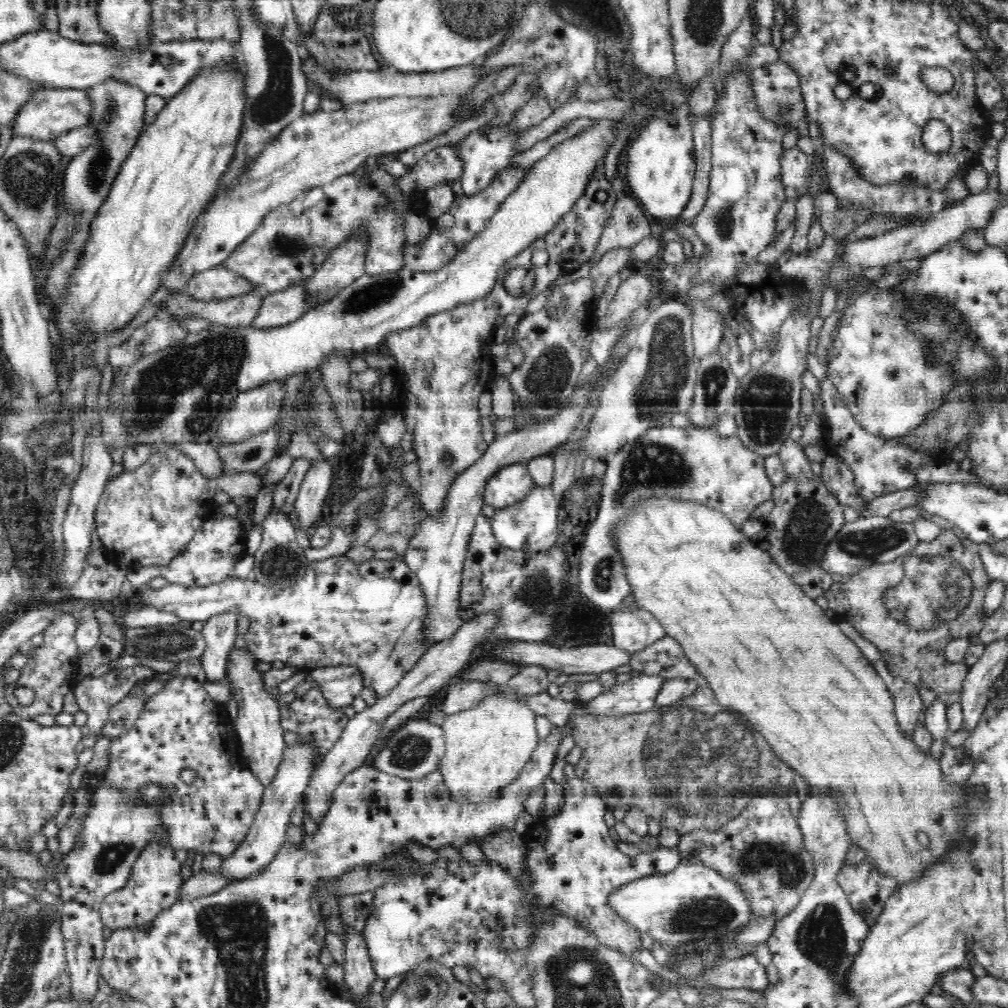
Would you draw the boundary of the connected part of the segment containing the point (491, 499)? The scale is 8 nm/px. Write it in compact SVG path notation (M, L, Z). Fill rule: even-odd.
M506 466L496 473L494 478L488 480L484 490L484 503L495 509L514 506L524 502L536 488L536 483L526 466Z

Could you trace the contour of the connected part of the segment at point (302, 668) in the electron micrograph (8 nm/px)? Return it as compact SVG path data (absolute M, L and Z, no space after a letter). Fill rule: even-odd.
M345 555L334 556L322 562L309 562L306 574L294 584L294 586L286 588L274 588L266 586L251 576L245 578L226 577L220 582L209 584L208 586L184 586L181 584L168 583L160 589L151 589L144 587L142 589L142 604L154 605L162 611L170 611L181 618L181 620L188 620L194 622L196 620L208 620L208 618L222 614L222 612L235 612L237 616L246 616L250 620L248 632L245 634L245 641L247 643L247 650L254 655L258 661L273 663L275 660L280 660L285 665L294 665L297 672L308 672L317 668L326 668L329 666L356 666L361 670L361 678L363 685L366 688L372 688L376 693L376 698L383 698L384 695L390 694L390 690L398 686L398 682L404 678L404 675L416 666L419 658L422 658L426 651L431 647L430 643L424 639L424 620L426 620L426 610L428 610L428 603L426 603L426 595L422 592L420 581L418 577L411 573L407 563L403 560L375 560L371 559L366 562L352 562L348 560Z

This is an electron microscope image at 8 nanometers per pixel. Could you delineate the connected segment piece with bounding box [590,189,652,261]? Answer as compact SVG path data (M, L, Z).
M625 189L610 212L608 225L601 234L590 261L600 260L604 253L613 248L632 248L651 234L650 222L644 209Z

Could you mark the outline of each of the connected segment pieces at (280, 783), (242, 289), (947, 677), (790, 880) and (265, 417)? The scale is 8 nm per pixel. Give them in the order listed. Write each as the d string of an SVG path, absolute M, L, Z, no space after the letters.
M294 742L292 746L287 746L272 784L269 784L263 792L260 808L256 813L253 825L249 828L247 837L231 855L222 859L218 871L224 878L241 881L261 873L278 854L280 847L286 844L286 828L290 824L290 814L303 799L304 792L311 780L314 770L313 762L316 757L315 748L306 743Z
M216 265L194 275L185 292L194 300L210 302L245 295L252 287L250 281L226 269L226 265Z
M951 529L943 530L933 541L920 542L910 556L874 564L853 575L843 575L842 580L831 584L824 596L828 600L830 614L849 622L860 636L877 647L893 677L902 677L918 689L926 684L929 690L936 692L937 700L950 704L960 703L969 667L964 662L948 662L945 650L953 640L964 637L974 640L982 630L988 619L984 615L984 598L990 582L978 550L966 550L960 543L958 532Z
M758 794L758 798L750 799L750 804L746 806L746 810L743 810L737 817L730 819L719 831L712 832L711 830L704 829L693 830L692 832L681 835L678 846L676 847L678 847L678 851L680 851L680 855L682 855L682 860L700 861L704 866L717 870L724 878L729 878L729 880L735 882L742 889L742 893L746 895L746 899L750 900L750 905L752 905L750 906L750 909L752 909L752 917L774 917L776 921L780 921L782 917L786 917L790 914L800 903L800 899L802 899L805 890L813 879L813 858L805 849L800 825L797 823L797 818L792 815L786 797L782 797L782 795L778 794Z
M280 381L267 382L265 385L255 386L246 392L238 393L230 408L222 415L212 443L238 444L238 442L246 442L248 438L254 438L262 431L272 429L279 418L284 393L283 384Z

